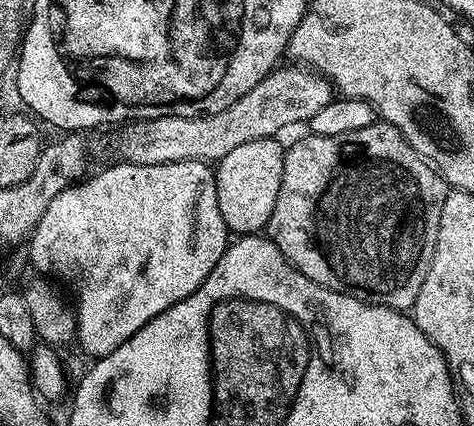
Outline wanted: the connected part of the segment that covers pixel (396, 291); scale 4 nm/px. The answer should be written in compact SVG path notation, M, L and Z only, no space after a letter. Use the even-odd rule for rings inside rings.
M376 120L374 125L361 127L361 131L349 131L345 135L336 137L316 137L306 135L295 146L288 148L283 155L283 174L281 175L281 191L277 191L277 207L273 207L273 215L269 219L265 230L266 236L271 238L285 255L287 262L297 271L304 273L313 283L338 293L349 293L352 297L367 302L368 305L384 305L390 309L407 311L414 306L417 291L421 291L421 283L425 283L425 275L429 271L429 263L433 259L433 247L437 243L437 227L441 227L441 207L445 203L449 186L443 176L436 173L428 161L397 131L397 127L387 124L386 121Z

